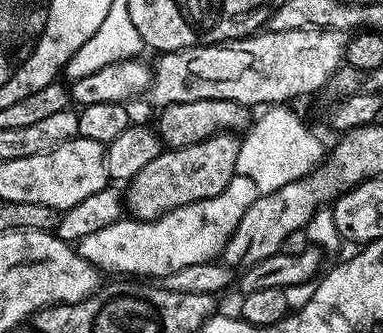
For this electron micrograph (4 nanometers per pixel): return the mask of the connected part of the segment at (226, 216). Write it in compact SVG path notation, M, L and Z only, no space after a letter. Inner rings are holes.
M235 174L228 188L220 192L220 196L208 196L208 200L196 200L192 204L184 204L159 218L143 220L133 216L123 216L119 222L108 224L108 228L99 228L76 243L76 249L84 260L91 262L97 270L109 272L114 276L143 276L148 280L165 280L172 272L180 272L180 268L188 268L188 264L204 264L213 262L221 255L232 232L236 232L236 224L248 208L258 199L256 184L244 176Z

